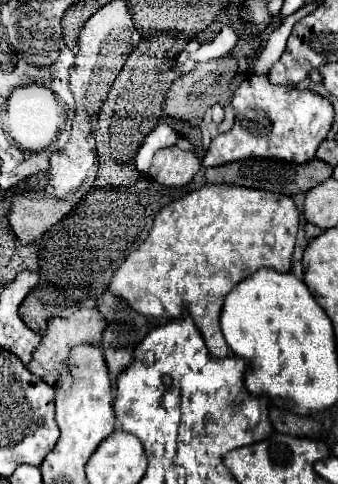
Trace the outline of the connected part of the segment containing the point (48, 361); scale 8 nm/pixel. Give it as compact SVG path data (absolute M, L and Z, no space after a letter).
M82 308L78 312L74 312L72 316L68 318L54 318L48 322L48 330L46 334L42 336L42 344L36 348L34 352L34 358L32 362L28 364L28 370L36 376L40 376L46 384L54 386L58 382L58 376L62 374L64 370L64 364L70 356L70 350L74 346L80 346L80 344L92 344L96 346L100 340L102 340L102 332L108 328L108 320L104 316L98 314L96 308L88 310L88 308Z

